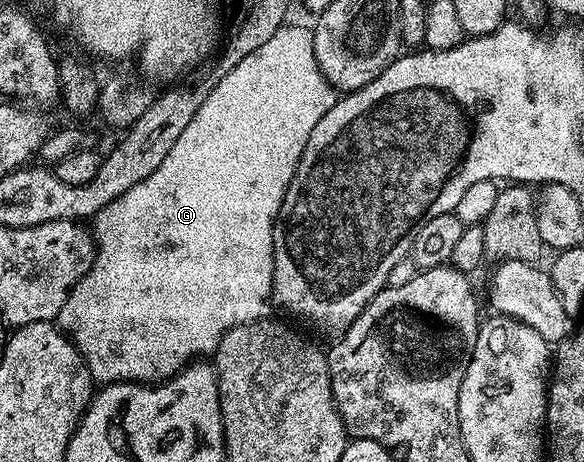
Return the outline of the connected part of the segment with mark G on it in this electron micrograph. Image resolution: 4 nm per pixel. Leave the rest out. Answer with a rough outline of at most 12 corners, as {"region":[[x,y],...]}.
{"region":[[291,24],[92,217],[56,323],[160,384],[270,315],[339,98]]}

